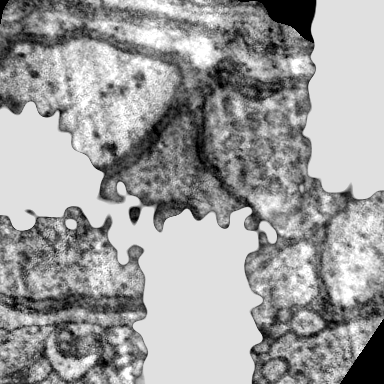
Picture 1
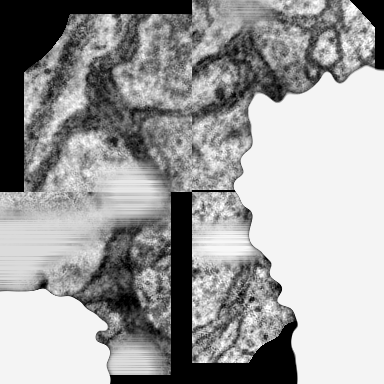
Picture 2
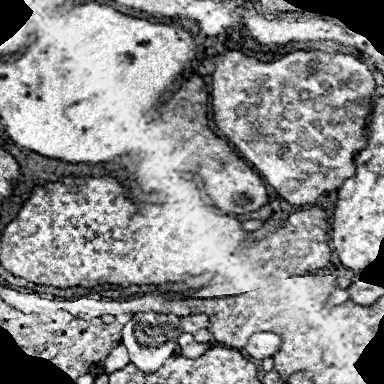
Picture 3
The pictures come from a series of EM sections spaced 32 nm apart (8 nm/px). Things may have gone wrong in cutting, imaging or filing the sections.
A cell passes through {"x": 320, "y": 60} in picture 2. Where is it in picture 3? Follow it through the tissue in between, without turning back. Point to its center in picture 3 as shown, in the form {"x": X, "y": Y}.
{"x": 365, "y": 290}

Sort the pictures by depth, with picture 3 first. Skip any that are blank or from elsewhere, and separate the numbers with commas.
3, 1, 2

